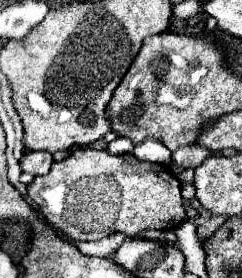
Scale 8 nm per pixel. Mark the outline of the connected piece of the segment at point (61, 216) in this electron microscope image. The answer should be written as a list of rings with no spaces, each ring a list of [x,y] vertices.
[[[92,148],[74,150],[68,158],[54,162],[48,174],[36,176],[32,184],[28,184],[28,196],[36,202],[40,216],[52,228],[60,230],[64,236],[72,240],[100,240],[114,232],[136,236],[146,228],[174,230],[188,218],[180,194],[180,182],[170,172],[168,166],[154,162],[140,162],[132,154],[112,156],[106,150],[92,150]]]

